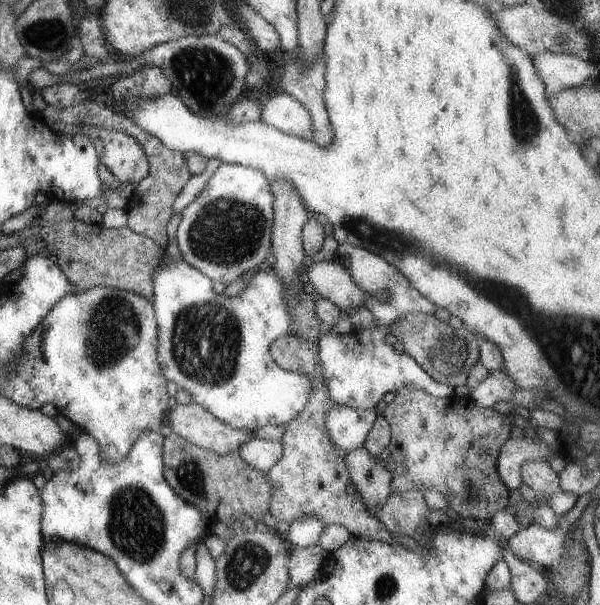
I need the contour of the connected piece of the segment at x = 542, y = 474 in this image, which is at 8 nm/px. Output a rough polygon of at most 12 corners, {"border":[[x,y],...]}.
{"border":[[545,461],[521,467],[523,484],[549,499],[562,492]]}

